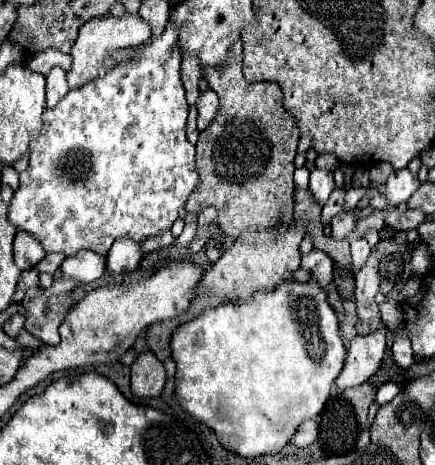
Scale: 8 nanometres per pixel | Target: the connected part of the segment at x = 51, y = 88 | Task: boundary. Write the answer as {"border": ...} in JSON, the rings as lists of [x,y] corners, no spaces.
{"border":[[[52,68],[46,74],[46,108],[54,108],[68,92],[66,72],[62,68]]]}

